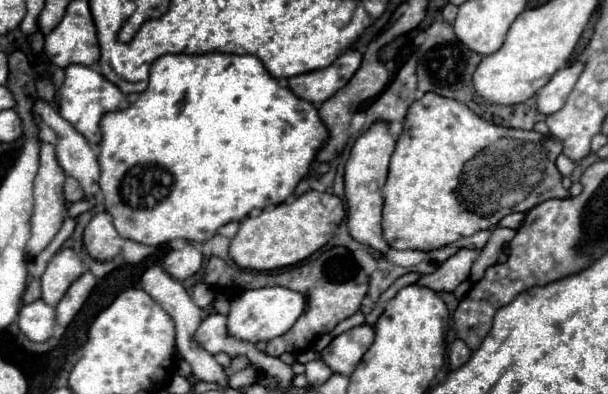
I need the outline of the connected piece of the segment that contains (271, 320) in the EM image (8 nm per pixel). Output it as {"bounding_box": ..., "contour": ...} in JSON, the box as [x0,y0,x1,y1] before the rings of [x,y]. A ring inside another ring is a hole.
{"bounding_box":[227,286,305,342],"contour":[[[283,286],[245,290],[235,300],[231,300],[231,310],[227,314],[227,330],[231,336],[247,342],[261,342],[261,340],[267,342],[271,338],[285,334],[303,314],[303,308],[305,308],[305,296],[301,292]]]}

